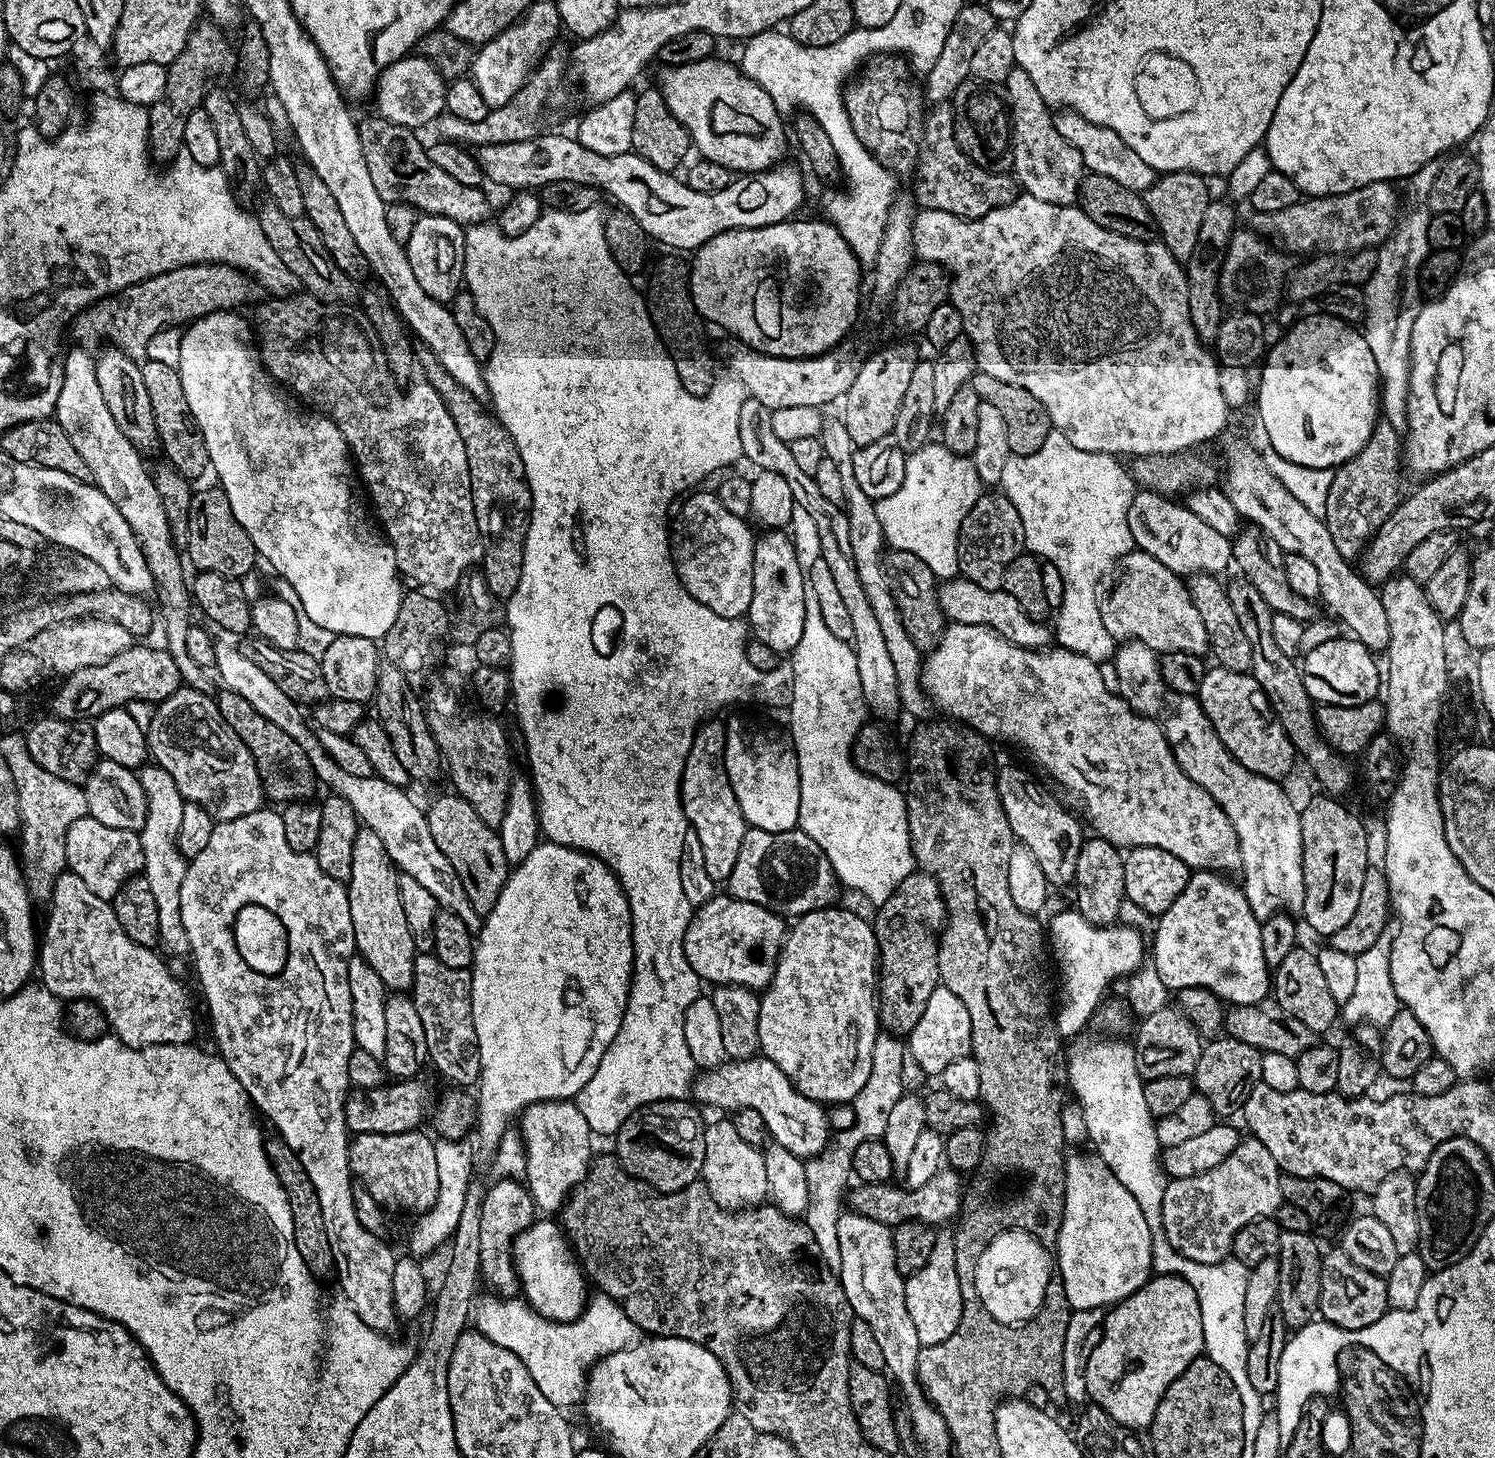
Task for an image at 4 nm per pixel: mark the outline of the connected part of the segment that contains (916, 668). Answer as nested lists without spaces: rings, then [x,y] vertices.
[[[826,418],[820,428],[818,439],[823,446],[825,459],[834,462],[838,476],[842,481],[843,505],[850,522],[851,554],[854,556],[855,569],[858,570],[858,578],[866,592],[867,601],[873,607],[874,614],[877,615],[878,626],[881,627],[881,633],[885,636],[887,651],[889,651],[890,660],[894,665],[894,672],[898,679],[901,709],[916,718],[922,718],[921,720],[929,719],[931,712],[934,712],[934,705],[928,699],[927,692],[920,682],[924,656],[920,648],[914,646],[908,631],[901,624],[900,612],[897,610],[896,600],[891,592],[891,583],[886,577],[883,564],[886,541],[881,523],[878,520],[875,501],[863,493],[862,486],[859,485],[854,475],[853,454],[856,447],[851,442],[846,426],[840,418],[835,418],[835,420]]]

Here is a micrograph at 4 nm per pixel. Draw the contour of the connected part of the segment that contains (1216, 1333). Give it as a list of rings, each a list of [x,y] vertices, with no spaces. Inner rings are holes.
[[[1104,1040],[1101,1044],[1092,1044],[1089,1048],[1084,1048],[1081,1052],[1076,1052],[1067,1061],[1068,1083],[1071,1091],[1076,1091],[1075,1099],[1080,1105],[1086,1118],[1086,1130],[1088,1140],[1093,1144],[1095,1155],[1106,1162],[1106,1166],[1134,1194],[1138,1206],[1142,1206],[1142,1214],[1146,1214],[1146,1222],[1152,1231],[1152,1271],[1158,1276],[1180,1276],[1183,1280],[1188,1280],[1196,1287],[1198,1294],[1198,1306],[1202,1310],[1202,1338],[1204,1339],[1204,1352],[1207,1359],[1213,1360],[1222,1370],[1226,1370],[1226,1375],[1230,1377],[1230,1382],[1234,1382],[1234,1390],[1242,1398],[1242,1426],[1245,1433],[1251,1434],[1258,1430],[1258,1422],[1264,1417],[1266,1405],[1262,1401],[1262,1393],[1254,1390],[1250,1386],[1248,1377],[1248,1346],[1250,1341],[1246,1336],[1245,1329],[1245,1293],[1249,1265],[1235,1258],[1223,1260],[1221,1264],[1199,1264],[1190,1258],[1186,1258],[1182,1253],[1170,1246],[1170,1242],[1164,1233],[1162,1226],[1162,1198],[1164,1197],[1164,1187],[1169,1182],[1161,1160],[1161,1146],[1156,1134],[1156,1120],[1150,1114],[1150,1109],[1146,1107],[1146,1094],[1144,1093],[1144,1081],[1140,1077],[1140,1071],[1136,1065],[1136,1050],[1131,1043],[1124,1040]]]

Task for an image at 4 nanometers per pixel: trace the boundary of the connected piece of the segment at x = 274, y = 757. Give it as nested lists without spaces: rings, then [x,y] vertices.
[[[227,690],[221,693],[221,696],[215,697],[216,705],[220,708],[226,726],[230,726],[230,730],[234,730],[234,734],[238,734],[240,741],[250,750],[260,771],[265,797],[269,801],[277,800],[280,806],[307,801],[311,797],[308,795],[318,788],[318,781],[302,746],[298,746],[298,742],[294,742],[286,730],[278,730],[270,718],[262,718],[262,714],[258,714],[258,710],[254,710],[254,706],[242,698],[242,694]]]

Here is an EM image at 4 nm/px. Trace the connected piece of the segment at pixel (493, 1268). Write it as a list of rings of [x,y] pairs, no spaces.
[[[509,1178],[509,1179],[497,1179],[495,1182],[492,1182],[492,1185],[487,1185],[484,1198],[480,1201],[480,1205],[482,1206],[482,1222],[480,1223],[478,1229],[478,1244],[479,1244],[479,1266],[480,1273],[485,1278],[485,1281],[488,1280],[489,1284],[493,1287],[492,1290],[501,1297],[504,1298],[512,1298],[515,1297],[519,1293],[519,1280],[516,1277],[515,1264],[512,1261],[512,1241],[521,1235],[529,1226],[534,1223],[537,1219],[538,1211],[536,1209],[535,1203],[531,1198],[531,1194],[528,1192],[528,1189],[525,1187],[523,1183],[519,1179]]]

